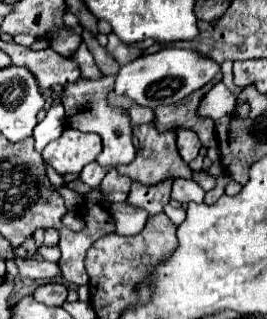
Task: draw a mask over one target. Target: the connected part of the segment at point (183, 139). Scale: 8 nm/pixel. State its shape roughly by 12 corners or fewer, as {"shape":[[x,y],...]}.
{"shape":[[190,129],[176,131],[176,145],[186,163],[202,147],[198,135]]}

